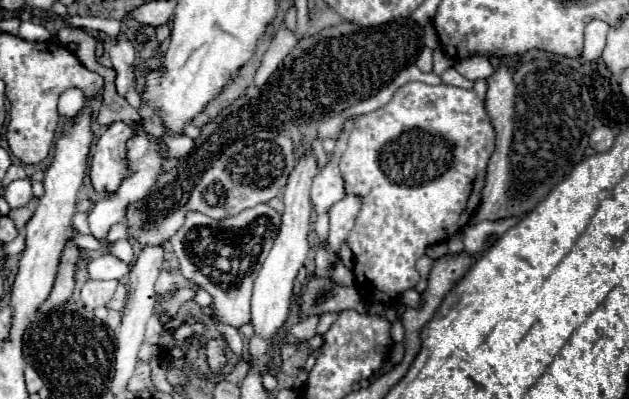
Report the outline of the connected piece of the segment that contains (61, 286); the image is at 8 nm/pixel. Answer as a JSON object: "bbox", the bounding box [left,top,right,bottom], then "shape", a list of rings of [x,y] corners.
{"bbox":[40,240,78,312],"shape":[[[72,240],[66,242],[64,254],[60,258],[60,266],[56,272],[56,280],[54,280],[54,288],[50,292],[50,296],[44,300],[44,304],[40,306],[42,312],[48,312],[60,304],[64,304],[72,292],[74,292],[74,264],[78,260],[78,248]]]}

